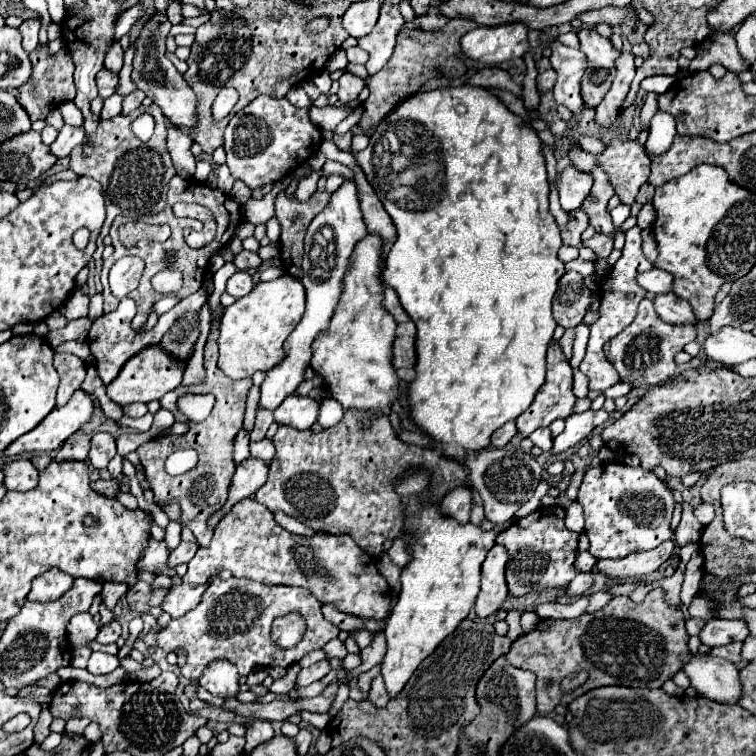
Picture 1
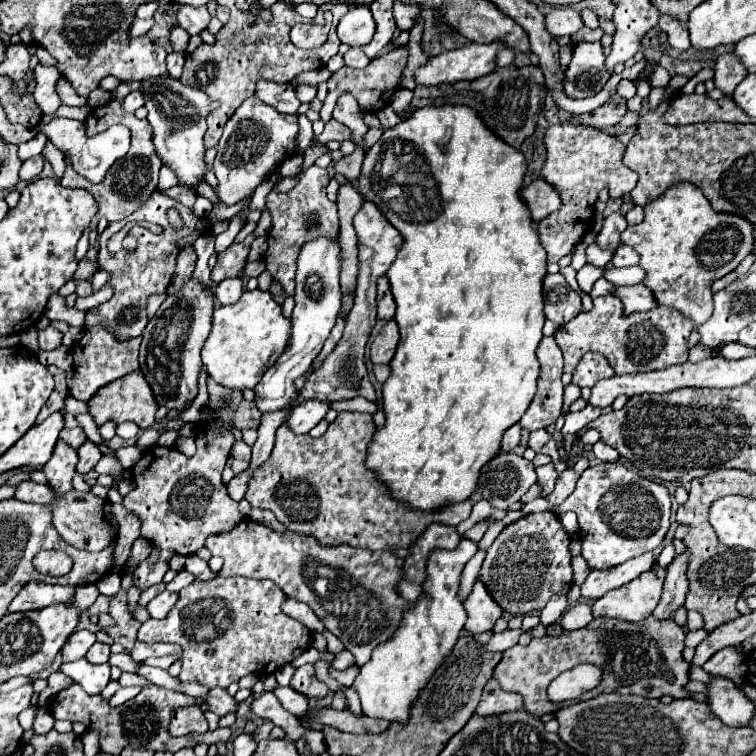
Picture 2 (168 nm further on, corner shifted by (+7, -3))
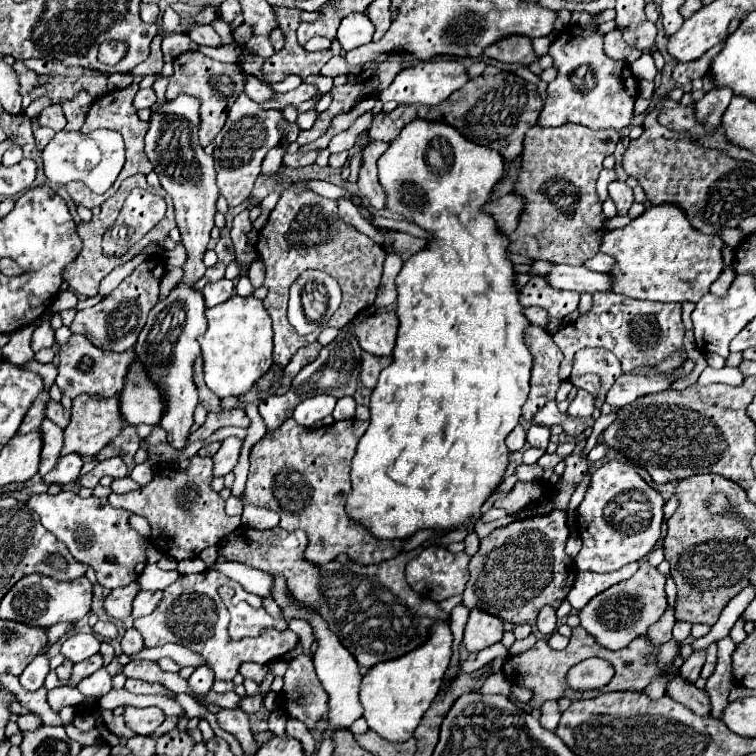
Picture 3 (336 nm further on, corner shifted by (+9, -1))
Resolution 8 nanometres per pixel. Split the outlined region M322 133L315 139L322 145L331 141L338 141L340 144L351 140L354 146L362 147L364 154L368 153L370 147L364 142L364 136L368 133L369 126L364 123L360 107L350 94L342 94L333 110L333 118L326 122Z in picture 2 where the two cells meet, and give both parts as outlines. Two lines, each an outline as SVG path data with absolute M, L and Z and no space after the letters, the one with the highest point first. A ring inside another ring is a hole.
M342 94L338 98L338 103L336 103L333 110L333 119L336 119L336 121L350 129L352 133L351 143L354 143L354 146L362 147L364 154L367 154L370 147L365 145L364 136L368 133L369 126L364 123L360 107L352 95Z
M330 119L325 125L322 133L315 138L318 143L327 145L331 141L338 141L341 144L346 140L351 140L350 129L336 119Z

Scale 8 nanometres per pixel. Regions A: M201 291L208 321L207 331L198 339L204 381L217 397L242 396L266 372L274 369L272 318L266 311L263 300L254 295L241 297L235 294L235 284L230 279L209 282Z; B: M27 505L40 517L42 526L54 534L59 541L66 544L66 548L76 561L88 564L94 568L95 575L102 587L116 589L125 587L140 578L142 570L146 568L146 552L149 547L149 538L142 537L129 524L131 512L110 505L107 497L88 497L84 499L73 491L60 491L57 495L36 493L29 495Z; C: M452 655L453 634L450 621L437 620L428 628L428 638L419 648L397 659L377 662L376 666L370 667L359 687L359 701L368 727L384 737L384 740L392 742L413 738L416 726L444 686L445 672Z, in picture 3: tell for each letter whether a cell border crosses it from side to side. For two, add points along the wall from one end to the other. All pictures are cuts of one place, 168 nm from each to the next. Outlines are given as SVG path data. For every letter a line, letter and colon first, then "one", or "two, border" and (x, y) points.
A: two, border (234, 293), (230, 298), (207, 308)
B: one
C: one

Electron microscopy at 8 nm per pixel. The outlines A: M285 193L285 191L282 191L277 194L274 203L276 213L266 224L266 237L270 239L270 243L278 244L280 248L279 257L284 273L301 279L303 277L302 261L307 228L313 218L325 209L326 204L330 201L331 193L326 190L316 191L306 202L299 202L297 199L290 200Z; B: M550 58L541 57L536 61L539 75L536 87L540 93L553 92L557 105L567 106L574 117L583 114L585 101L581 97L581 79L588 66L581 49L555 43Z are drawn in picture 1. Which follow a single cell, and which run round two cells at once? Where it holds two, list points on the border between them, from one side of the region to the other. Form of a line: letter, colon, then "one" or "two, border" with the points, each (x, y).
A: two, border (274, 216), (280, 225), (278, 243)
B: two, border (550, 58), (550, 66), (557, 74), (552, 89)

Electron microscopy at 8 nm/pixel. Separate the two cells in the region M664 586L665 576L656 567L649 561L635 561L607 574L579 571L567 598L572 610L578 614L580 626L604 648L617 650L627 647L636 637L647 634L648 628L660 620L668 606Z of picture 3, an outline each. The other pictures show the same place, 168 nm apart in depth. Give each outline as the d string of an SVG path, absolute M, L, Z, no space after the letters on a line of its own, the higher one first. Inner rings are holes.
M635 561L607 574L579 571L572 590L567 595L572 610L580 612L586 603L598 593L603 593L605 589L609 589L612 585L630 579L638 571L640 564L641 562Z
M649 561L641 562L638 571L630 579L612 585L603 593L598 593L580 612L577 612L580 626L594 636L604 648L623 649L636 637L647 634L648 628L662 617L668 606L664 586L664 574Z

